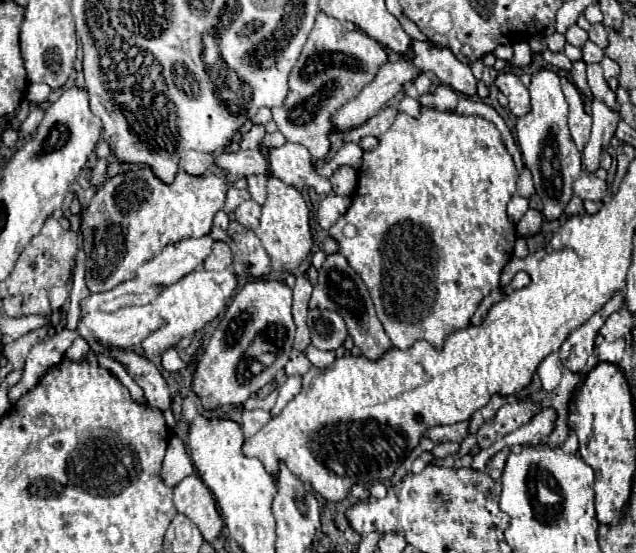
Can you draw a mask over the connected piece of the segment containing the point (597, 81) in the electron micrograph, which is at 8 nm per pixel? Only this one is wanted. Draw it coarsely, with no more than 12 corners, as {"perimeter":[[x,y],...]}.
{"perimeter":[[586,64],[588,86],[594,98],[618,108],[600,64]]}

